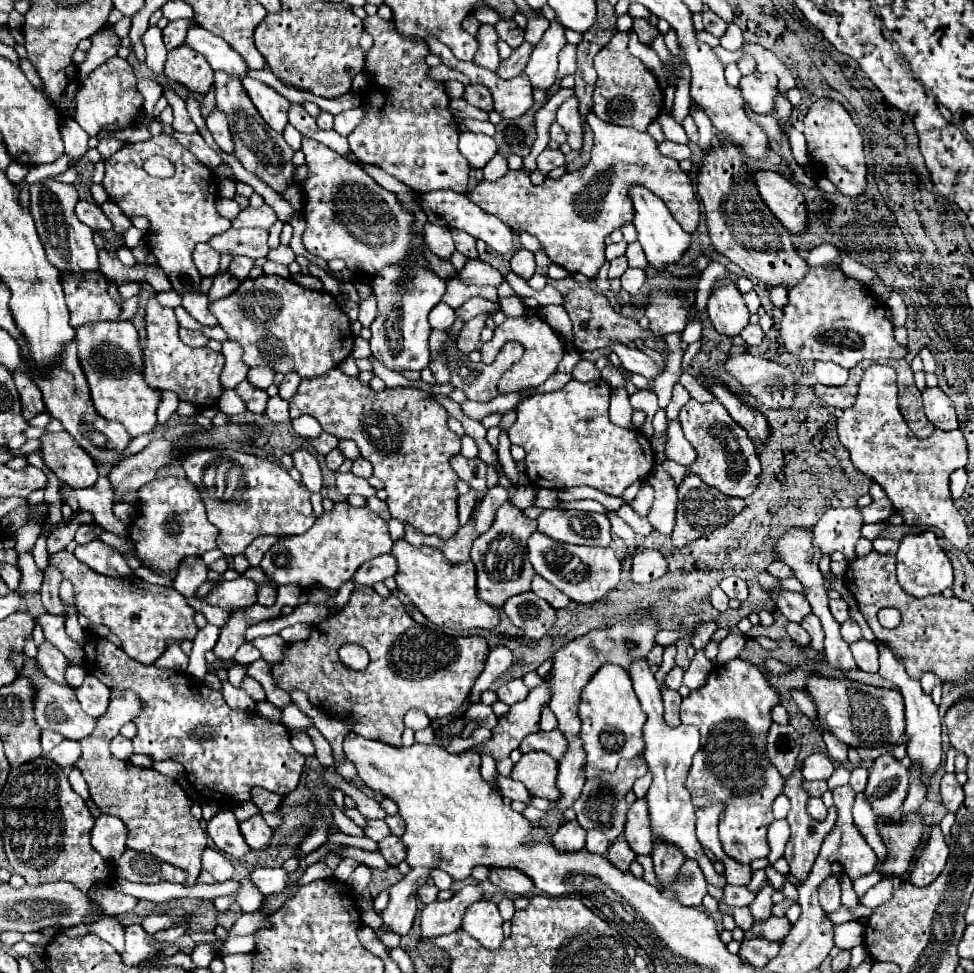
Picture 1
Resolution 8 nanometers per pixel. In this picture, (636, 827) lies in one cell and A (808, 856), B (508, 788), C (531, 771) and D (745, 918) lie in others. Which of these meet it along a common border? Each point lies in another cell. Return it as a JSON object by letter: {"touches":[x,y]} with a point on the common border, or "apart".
{"A":"apart","B":"apart","C":"apart","D":"apart"}

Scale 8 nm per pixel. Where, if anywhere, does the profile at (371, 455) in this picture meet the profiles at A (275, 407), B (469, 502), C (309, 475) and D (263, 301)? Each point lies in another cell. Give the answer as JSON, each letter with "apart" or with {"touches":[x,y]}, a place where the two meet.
{"A":{"touches":[288,410]},"B":{"touches":[457,511]},"C":"apart","D":{"touches":[322,375]}}

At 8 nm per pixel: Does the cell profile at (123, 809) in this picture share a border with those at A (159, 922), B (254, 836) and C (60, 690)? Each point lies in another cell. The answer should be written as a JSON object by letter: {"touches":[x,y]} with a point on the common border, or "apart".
{"A":"apart","B":"apart","C":{"touches":[91,732]}}

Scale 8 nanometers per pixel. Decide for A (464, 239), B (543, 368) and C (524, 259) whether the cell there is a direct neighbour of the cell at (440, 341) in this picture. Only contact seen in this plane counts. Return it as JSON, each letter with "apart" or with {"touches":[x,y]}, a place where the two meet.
{"A":"apart","B":{"touches":[512,363]},"C":"apart"}

